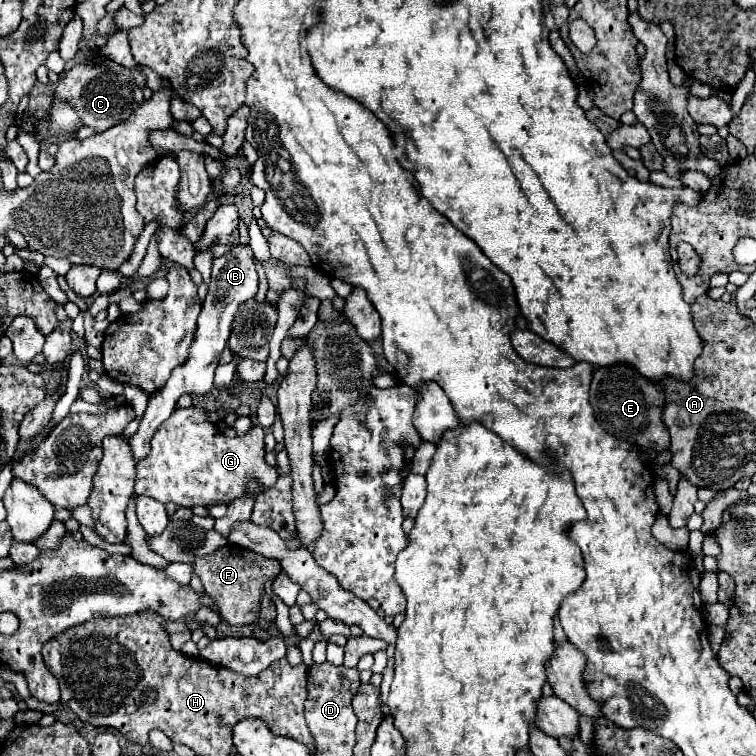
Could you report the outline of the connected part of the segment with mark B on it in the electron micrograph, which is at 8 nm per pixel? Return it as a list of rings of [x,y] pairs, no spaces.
[[[235,244],[229,250],[229,254],[223,254],[221,258],[213,260],[213,274],[211,274],[209,292],[205,296],[205,302],[203,302],[203,308],[201,308],[201,314],[197,320],[197,330],[195,330],[195,338],[193,338],[191,346],[189,346],[187,360],[171,372],[167,384],[161,390],[157,390],[155,394],[149,396],[149,404],[147,404],[147,410],[141,418],[139,430],[131,436],[131,448],[133,448],[135,460],[141,460],[143,456],[147,456],[149,440],[153,438],[157,428],[171,416],[173,406],[177,404],[179,396],[183,396],[183,394],[205,396],[215,388],[213,386],[213,374],[215,374],[215,368],[219,364],[219,356],[221,356],[221,352],[229,340],[229,334],[233,332],[233,322],[239,314],[241,304],[255,298],[257,286],[259,286],[259,274],[257,274],[257,266],[255,266],[255,254],[253,254],[249,244]]]

